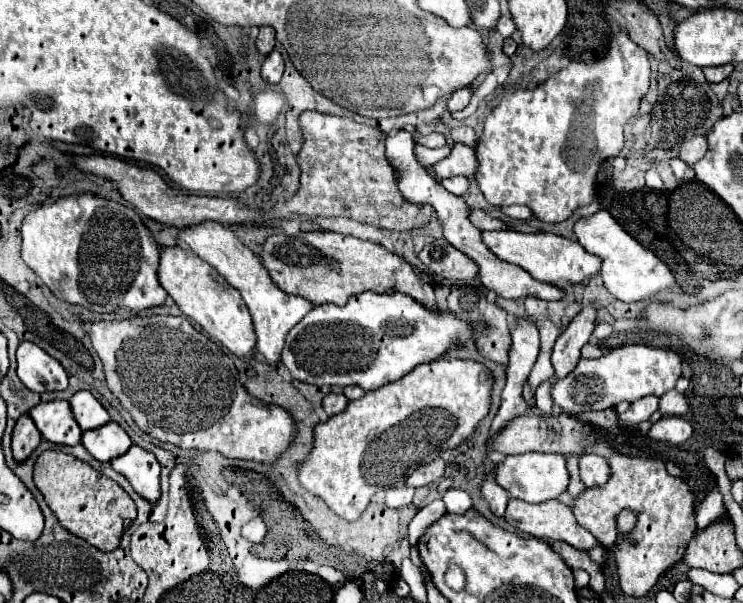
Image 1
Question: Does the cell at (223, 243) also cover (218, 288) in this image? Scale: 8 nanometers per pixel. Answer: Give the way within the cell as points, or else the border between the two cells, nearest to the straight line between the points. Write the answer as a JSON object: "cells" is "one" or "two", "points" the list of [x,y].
{"cells":"two","points":[[180,245],[190,248],[198,257],[204,259],[206,263],[210,263],[234,289],[240,292],[245,306],[248,306],[254,330]]}

